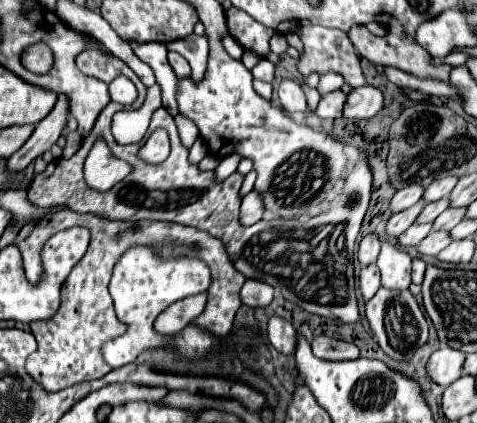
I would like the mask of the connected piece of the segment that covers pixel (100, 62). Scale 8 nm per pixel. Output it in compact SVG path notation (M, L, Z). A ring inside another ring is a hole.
M91 37L91 45L81 53L77 55L77 67L79 71L87 76L96 77L105 83L109 84L115 77L119 75L125 75L128 77L138 90L138 98L136 102L143 104L146 97L147 87L141 83L141 80L121 59L117 59L115 55L103 55L95 49L95 41Z

